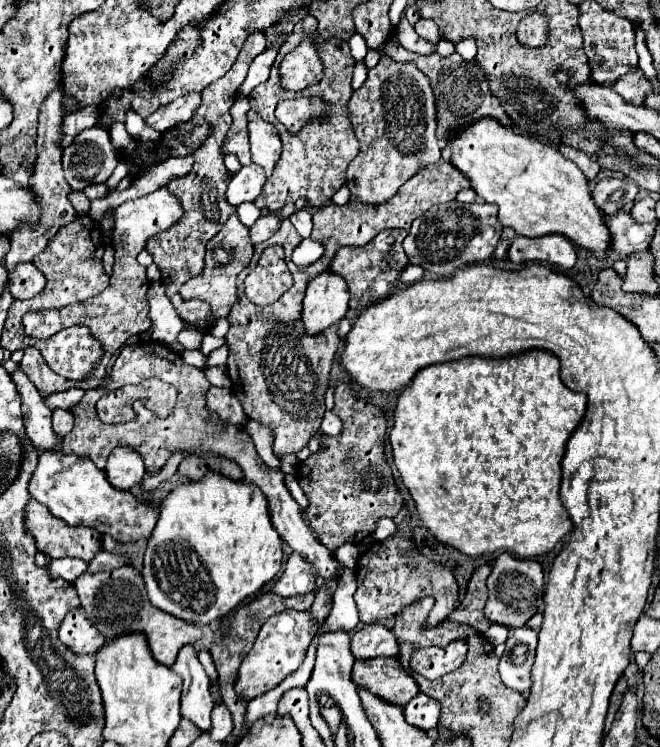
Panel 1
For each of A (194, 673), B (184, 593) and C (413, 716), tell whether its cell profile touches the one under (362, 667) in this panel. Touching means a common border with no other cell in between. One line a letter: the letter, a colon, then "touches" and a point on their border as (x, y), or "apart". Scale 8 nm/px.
A: apart
B: apart
C: touches (410, 699)

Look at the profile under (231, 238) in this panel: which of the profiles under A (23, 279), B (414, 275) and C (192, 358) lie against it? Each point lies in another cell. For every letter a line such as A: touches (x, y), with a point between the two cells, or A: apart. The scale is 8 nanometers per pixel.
A: apart
B: apart
C: apart

